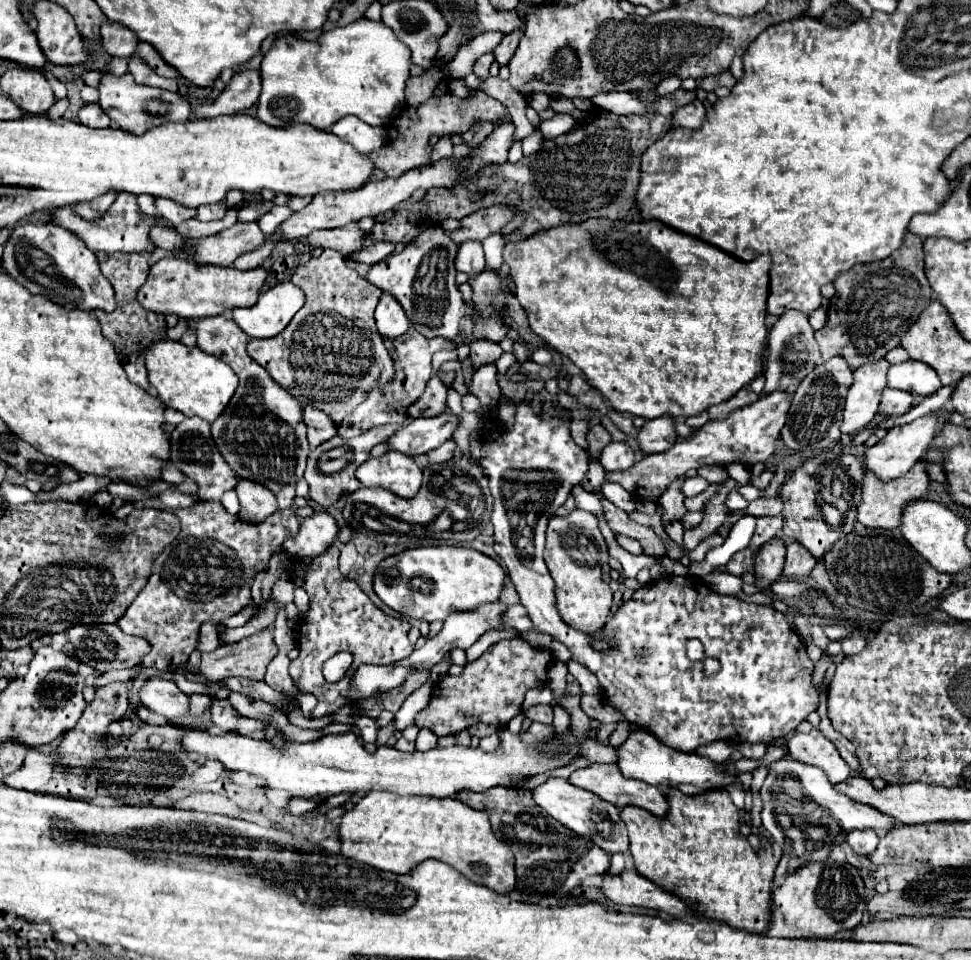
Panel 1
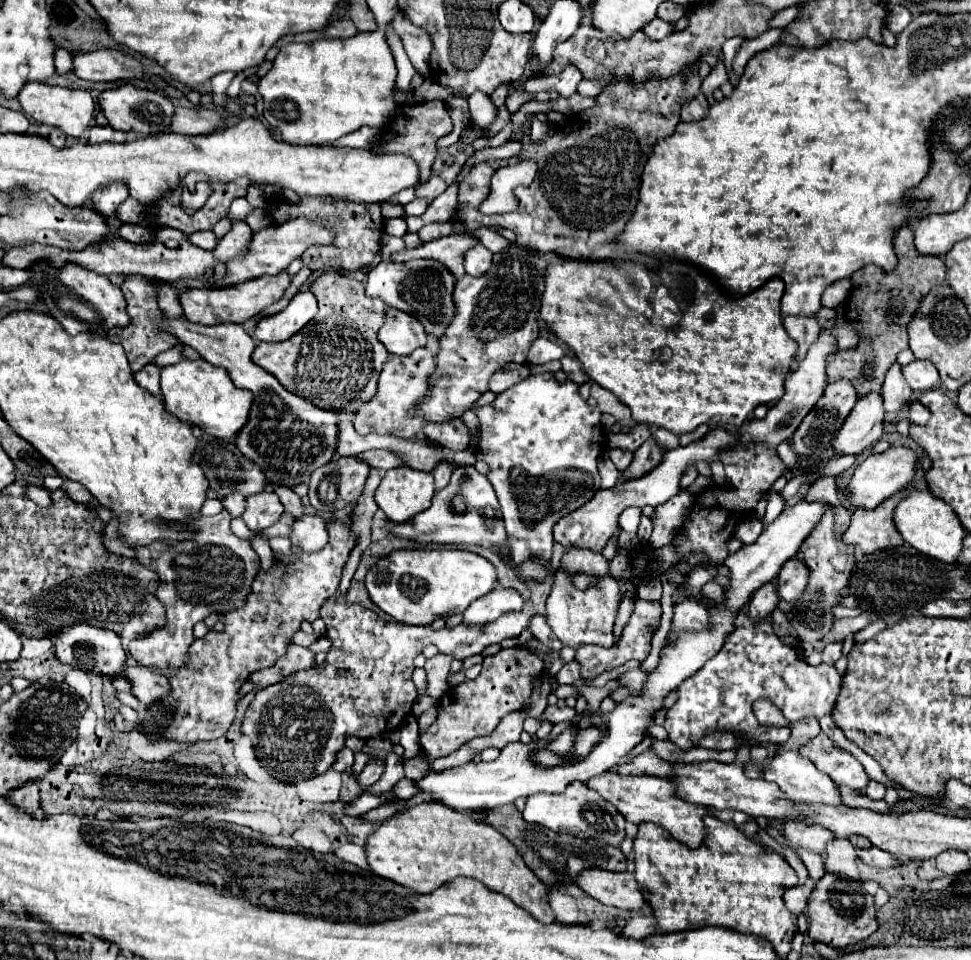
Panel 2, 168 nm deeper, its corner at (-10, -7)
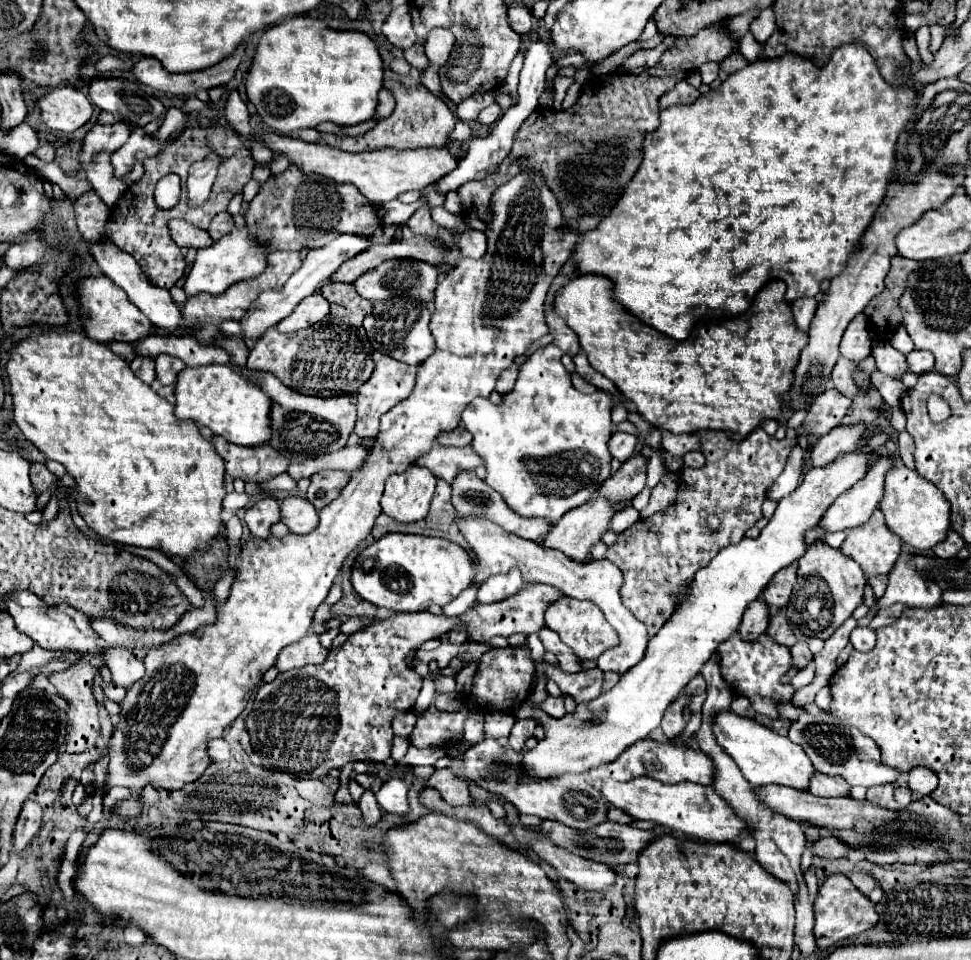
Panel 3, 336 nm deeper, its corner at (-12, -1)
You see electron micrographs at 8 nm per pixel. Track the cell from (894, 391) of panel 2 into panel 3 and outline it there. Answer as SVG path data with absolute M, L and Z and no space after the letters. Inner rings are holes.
M873 341L873 349L871 349L875 361L877 361L877 369L889 377L901 379L907 373L907 363L905 363L905 355L899 353L895 347L891 347L891 343L887 341Z

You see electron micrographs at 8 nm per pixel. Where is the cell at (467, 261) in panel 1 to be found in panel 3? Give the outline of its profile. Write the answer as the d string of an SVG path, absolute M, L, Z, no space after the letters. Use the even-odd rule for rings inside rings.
M469 229L459 235L459 249L461 257L471 257L471 259L481 259L487 251L487 235L483 231Z

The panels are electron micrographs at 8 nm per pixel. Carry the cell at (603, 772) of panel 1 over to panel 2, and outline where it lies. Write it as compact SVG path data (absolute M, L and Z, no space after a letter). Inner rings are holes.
M607 771L599 777L593 777L587 787L597 791L603 799L611 801L617 811L631 823L655 823L667 829L677 841L685 843L691 849L697 849L707 837L707 829L703 825L703 817L709 815L709 809L703 805L693 805L683 801L675 793L675 785L671 781L659 781L659 777L619 777L615 771Z

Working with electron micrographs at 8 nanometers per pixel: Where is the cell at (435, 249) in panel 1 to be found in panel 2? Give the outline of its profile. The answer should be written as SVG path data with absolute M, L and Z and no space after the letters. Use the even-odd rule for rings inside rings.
M383 232L381 263L369 271L365 293L367 293L367 297L379 297L387 305L401 309L405 313L411 313L413 317L417 317L423 323L423 327L427 329L427 335L431 339L439 339L443 335L443 329L447 329L447 325L451 323L451 317L455 315L455 305L451 301L455 277L451 277L451 273L447 273L447 269L443 269L443 265L439 265L437 261L425 261L425 259L405 261L405 263L391 261L391 255L404 248L405 243L402 238Z

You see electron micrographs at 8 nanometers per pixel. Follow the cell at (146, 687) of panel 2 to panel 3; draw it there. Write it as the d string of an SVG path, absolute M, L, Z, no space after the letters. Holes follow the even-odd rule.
M115 647L115 649L105 649L103 659L107 667L111 669L111 677L115 685L121 687L131 687L137 679L145 675L145 663L139 659L133 651L125 647Z

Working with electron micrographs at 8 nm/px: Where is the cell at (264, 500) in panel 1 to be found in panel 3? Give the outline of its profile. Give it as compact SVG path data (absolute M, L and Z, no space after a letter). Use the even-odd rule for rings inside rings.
M263 497L245 513L245 523L255 537L269 537L269 527L279 521L279 499Z

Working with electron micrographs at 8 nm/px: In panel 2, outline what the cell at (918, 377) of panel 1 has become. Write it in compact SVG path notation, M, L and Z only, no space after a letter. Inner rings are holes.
M915 359L909 365L903 367L903 375L907 377L907 383L913 391L929 391L935 387L941 387L939 381L939 371L935 369L935 365L927 359Z

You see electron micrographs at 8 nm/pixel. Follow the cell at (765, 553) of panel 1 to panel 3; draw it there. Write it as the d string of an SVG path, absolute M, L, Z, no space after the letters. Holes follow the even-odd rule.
M757 599L745 609L739 633L743 639L757 639L761 633L767 631L767 625L769 625L769 607L765 607L761 599Z

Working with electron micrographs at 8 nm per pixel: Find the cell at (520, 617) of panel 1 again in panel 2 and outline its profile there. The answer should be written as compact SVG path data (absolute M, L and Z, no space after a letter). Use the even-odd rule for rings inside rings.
M535 615L535 617L531 619L529 631L531 631L543 645L547 645L549 649L563 649L563 645L559 645L559 639L551 633L551 627L547 625L547 621L545 621L543 615Z

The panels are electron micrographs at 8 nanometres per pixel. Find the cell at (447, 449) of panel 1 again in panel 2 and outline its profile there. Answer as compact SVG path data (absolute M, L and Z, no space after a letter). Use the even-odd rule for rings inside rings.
M441 465L439 469L435 469L435 473L433 473L433 477L435 477L435 491L441 491L443 487L447 487L451 471L453 469L447 469L447 465Z

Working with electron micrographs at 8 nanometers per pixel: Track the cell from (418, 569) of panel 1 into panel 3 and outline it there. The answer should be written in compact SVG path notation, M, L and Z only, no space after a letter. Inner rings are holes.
M389 533L363 549L353 563L353 587L355 591L369 603L377 607L385 607L395 613L417 613L427 611L429 605L447 605L459 593L469 589L475 583L475 561L469 551L461 545L441 539L441 537L425 537L425 535L405 535L405 533Z

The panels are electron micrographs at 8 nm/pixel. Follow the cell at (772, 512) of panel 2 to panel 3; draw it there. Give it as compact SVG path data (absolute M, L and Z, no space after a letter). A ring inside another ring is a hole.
M797 445L795 451L791 453L791 457L789 457L789 465L785 467L785 471L777 477L777 481L769 489L769 495L767 497L771 501L781 501L785 495L791 495L797 489L799 479L801 479L801 473L803 473L801 459L803 459L803 451Z

